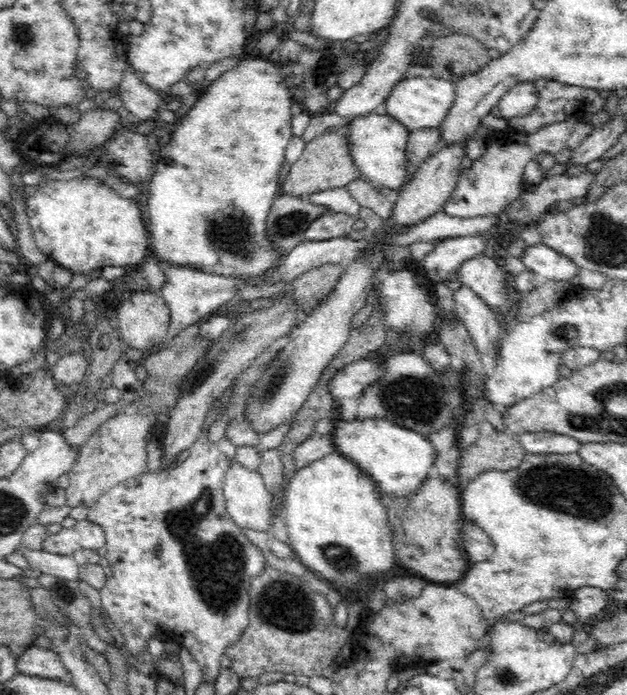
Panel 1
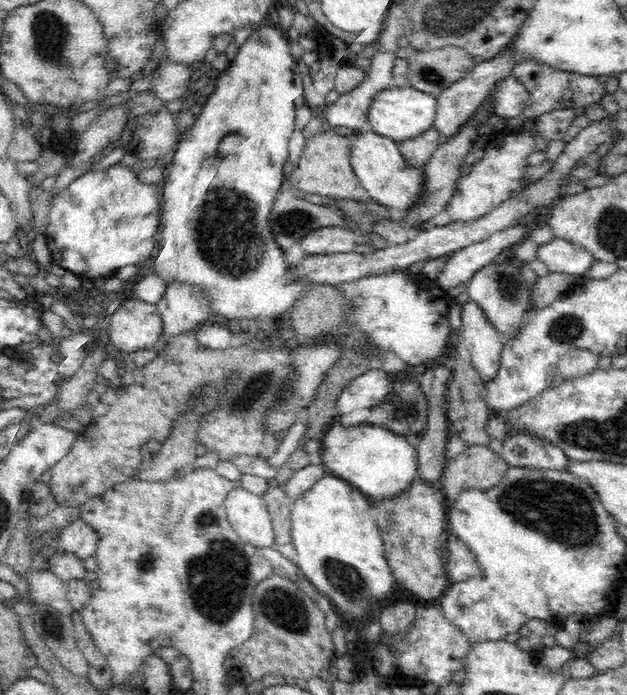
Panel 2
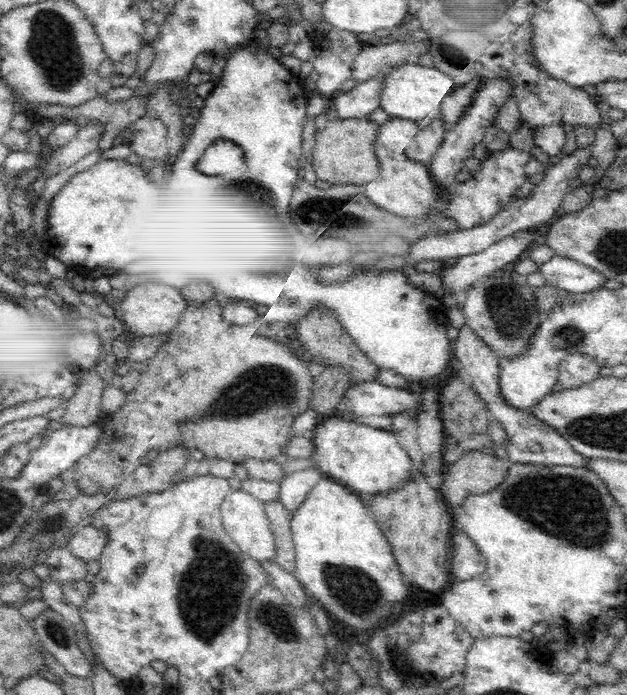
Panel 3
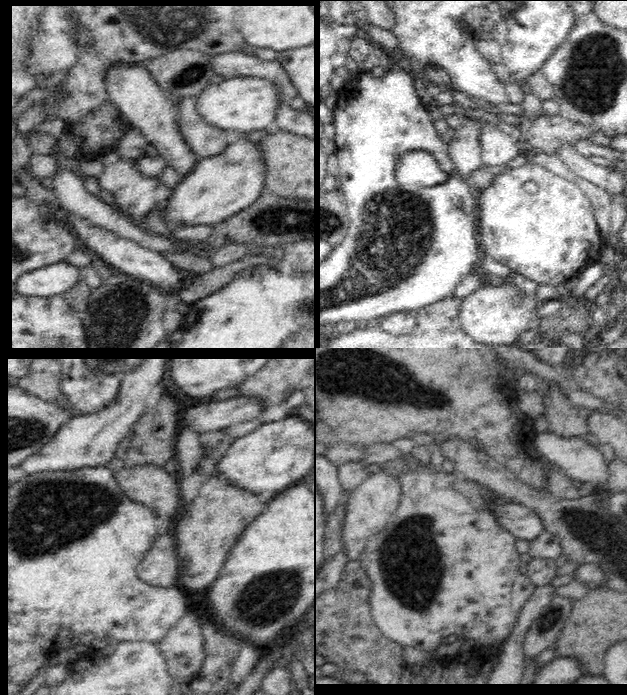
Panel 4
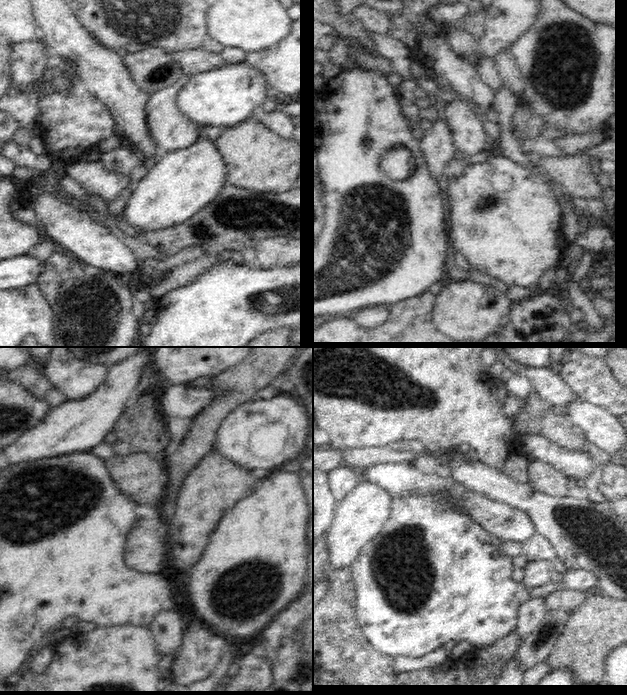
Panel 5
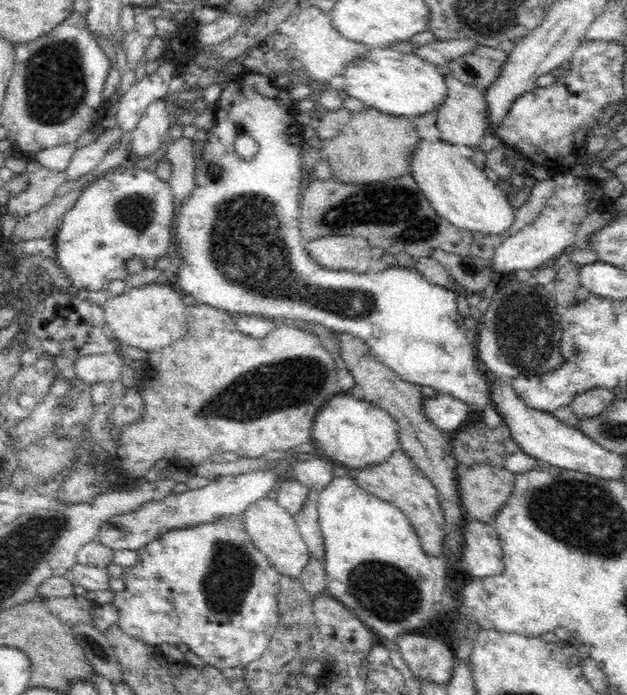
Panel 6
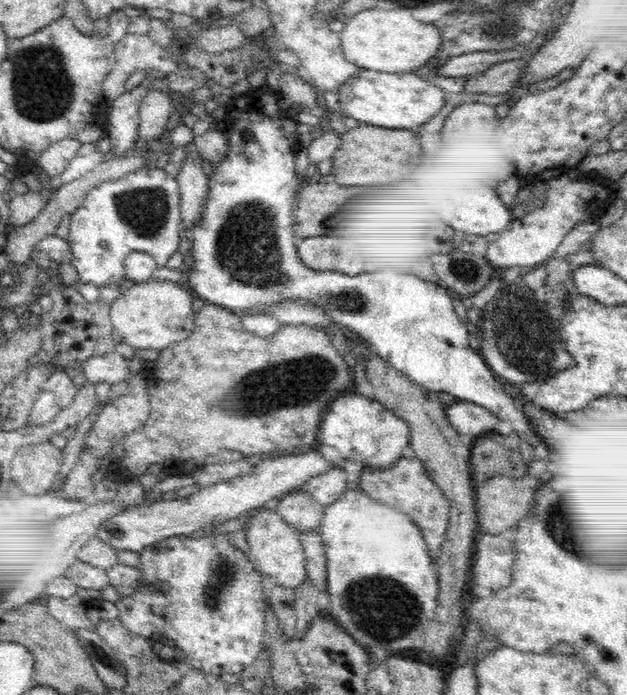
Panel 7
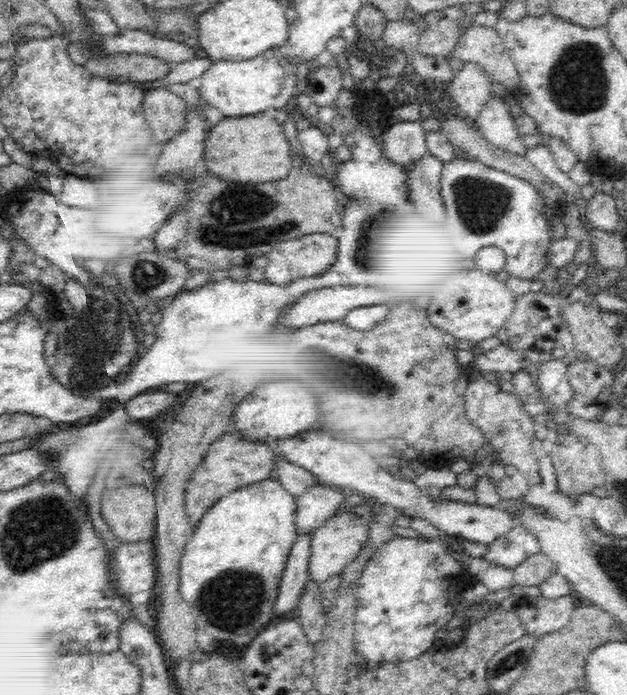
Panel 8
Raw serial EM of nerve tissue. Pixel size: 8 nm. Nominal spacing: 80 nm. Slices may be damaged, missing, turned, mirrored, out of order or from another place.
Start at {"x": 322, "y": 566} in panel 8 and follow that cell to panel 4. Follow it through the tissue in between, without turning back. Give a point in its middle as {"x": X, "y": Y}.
{"x": 372, "y": 504}

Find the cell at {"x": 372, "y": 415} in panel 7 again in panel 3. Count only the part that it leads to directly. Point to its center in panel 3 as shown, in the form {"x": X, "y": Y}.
{"x": 368, "y": 461}

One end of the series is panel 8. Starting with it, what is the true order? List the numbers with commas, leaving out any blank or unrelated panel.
8, 7, 6, 5, 4, 3, 2, 1

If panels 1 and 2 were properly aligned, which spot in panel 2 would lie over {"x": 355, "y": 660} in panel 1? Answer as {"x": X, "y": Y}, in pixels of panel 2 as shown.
{"x": 349, "y": 670}

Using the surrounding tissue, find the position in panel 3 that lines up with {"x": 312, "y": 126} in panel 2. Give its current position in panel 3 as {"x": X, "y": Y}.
{"x": 322, "y": 116}

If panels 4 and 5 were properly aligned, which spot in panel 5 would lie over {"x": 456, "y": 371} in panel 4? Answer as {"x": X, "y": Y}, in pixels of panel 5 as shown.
{"x": 449, "y": 372}

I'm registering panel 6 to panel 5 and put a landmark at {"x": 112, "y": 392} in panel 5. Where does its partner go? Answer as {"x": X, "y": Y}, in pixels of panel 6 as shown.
{"x": 505, "y": 400}

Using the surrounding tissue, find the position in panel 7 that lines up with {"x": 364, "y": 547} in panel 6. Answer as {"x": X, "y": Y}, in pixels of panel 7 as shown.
{"x": 363, "y": 557}

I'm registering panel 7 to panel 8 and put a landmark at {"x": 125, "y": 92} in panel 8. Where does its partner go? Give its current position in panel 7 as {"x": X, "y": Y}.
{"x": 520, "y": 102}

